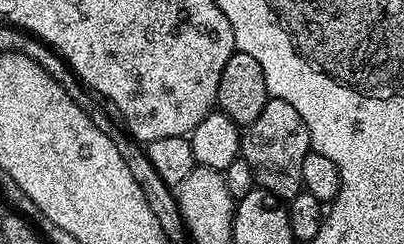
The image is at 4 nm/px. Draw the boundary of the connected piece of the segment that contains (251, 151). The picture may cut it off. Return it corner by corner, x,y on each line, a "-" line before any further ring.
269,98
265,102
265,110
261,110
255,121
246,125
241,132
241,159
249,162
249,170
253,170
256,185
266,192
272,192
284,202
289,202
298,192
303,191
301,162
305,162
305,154
310,151
309,130
305,122
301,122
301,114
297,114
297,110
293,110
293,106
284,100

